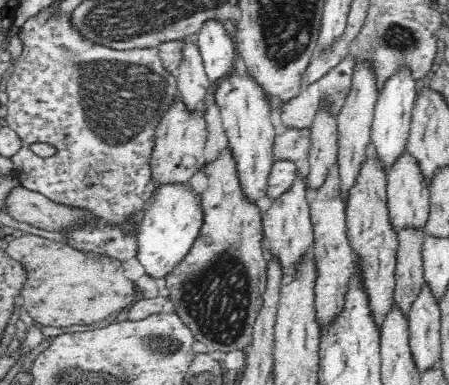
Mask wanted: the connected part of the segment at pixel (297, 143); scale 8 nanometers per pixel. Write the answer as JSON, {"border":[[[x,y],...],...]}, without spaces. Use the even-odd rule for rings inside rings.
{"border":[[[288,127],[284,134],[276,136],[276,143],[273,146],[276,160],[303,160],[308,157],[311,145],[311,127]]]}

